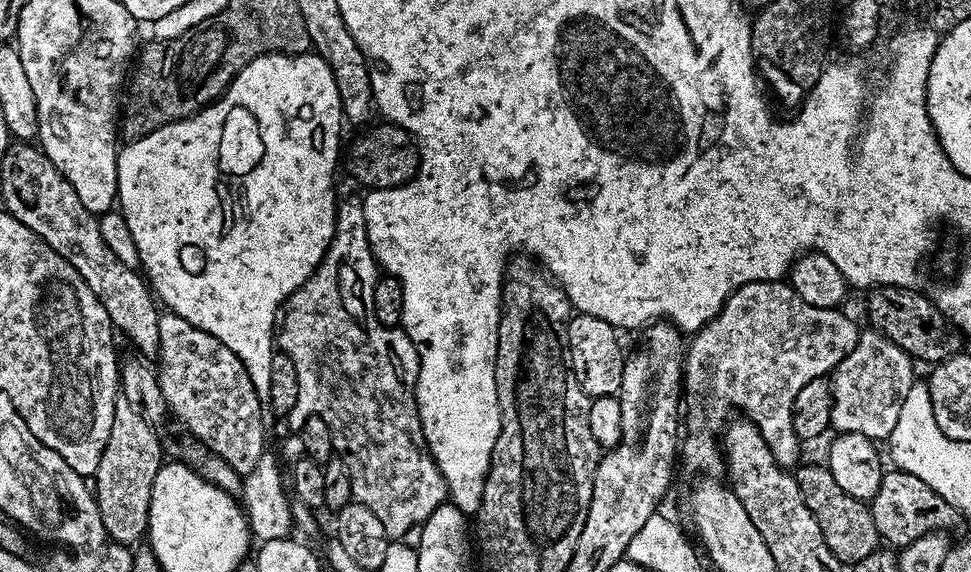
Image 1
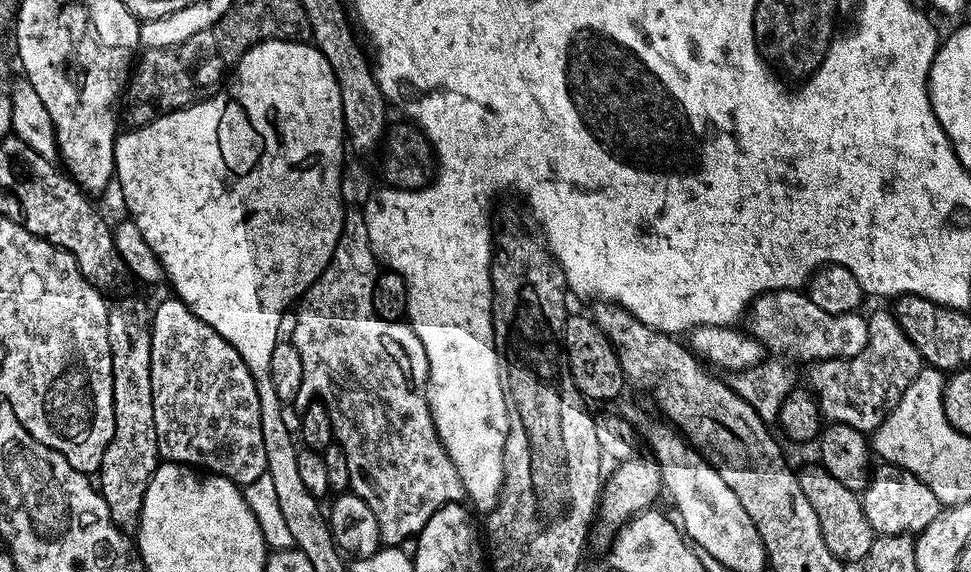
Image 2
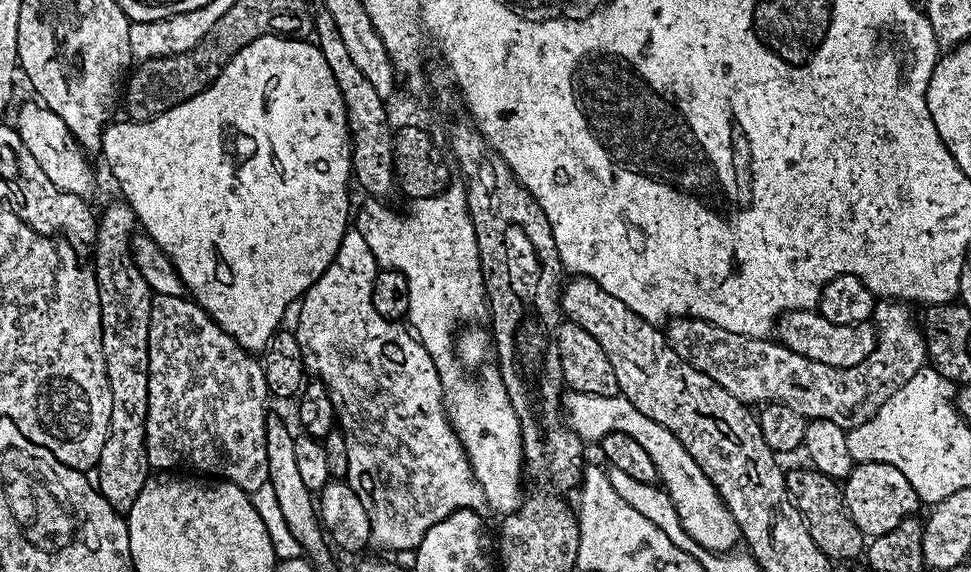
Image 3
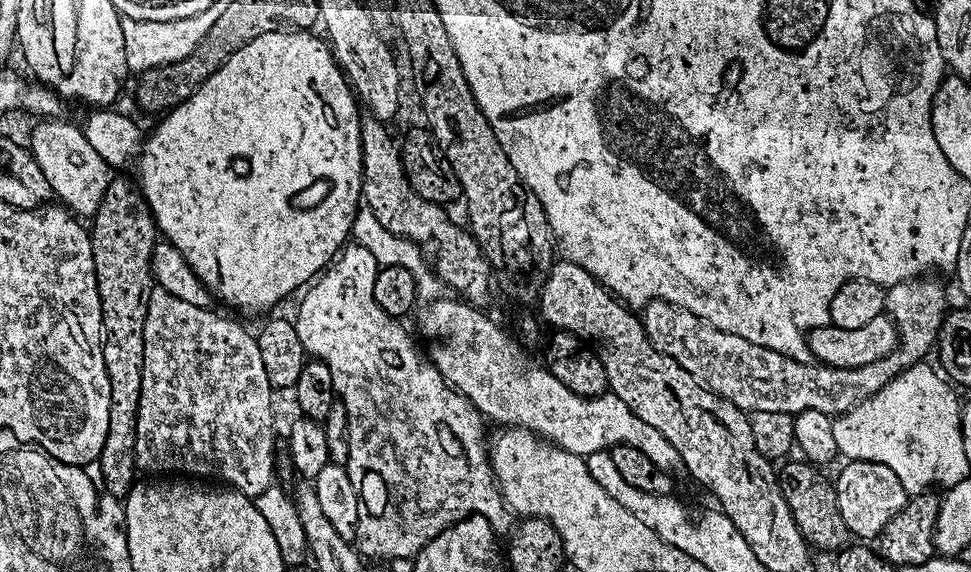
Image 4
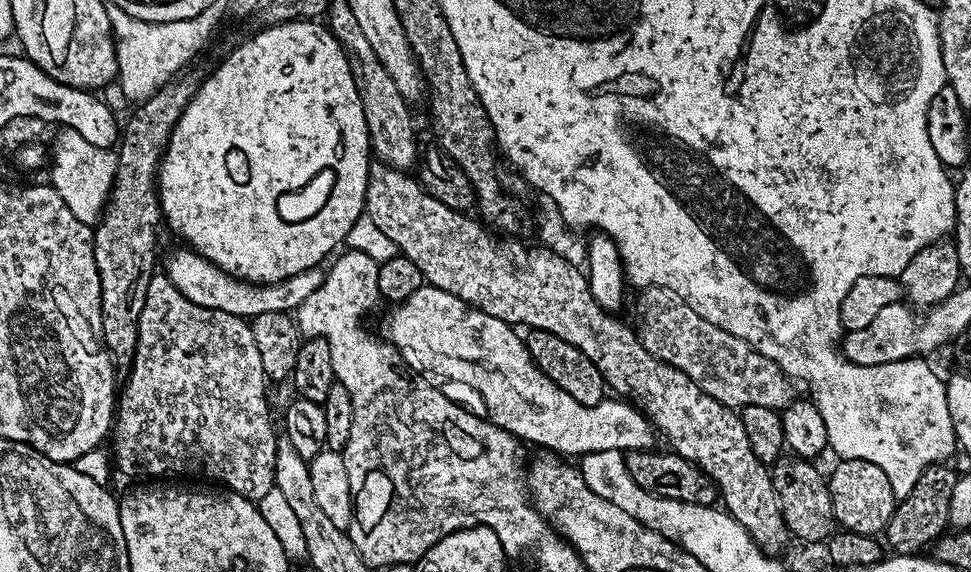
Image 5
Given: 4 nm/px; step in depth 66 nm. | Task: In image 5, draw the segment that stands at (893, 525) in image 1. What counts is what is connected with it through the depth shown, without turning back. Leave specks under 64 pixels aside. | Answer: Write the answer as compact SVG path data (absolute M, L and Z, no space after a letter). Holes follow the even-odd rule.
M840 460L832 476L827 477L830 502L836 515L836 523L845 532L857 532L879 537L885 531L894 514L898 498L890 486L890 478L874 462L865 460Z

